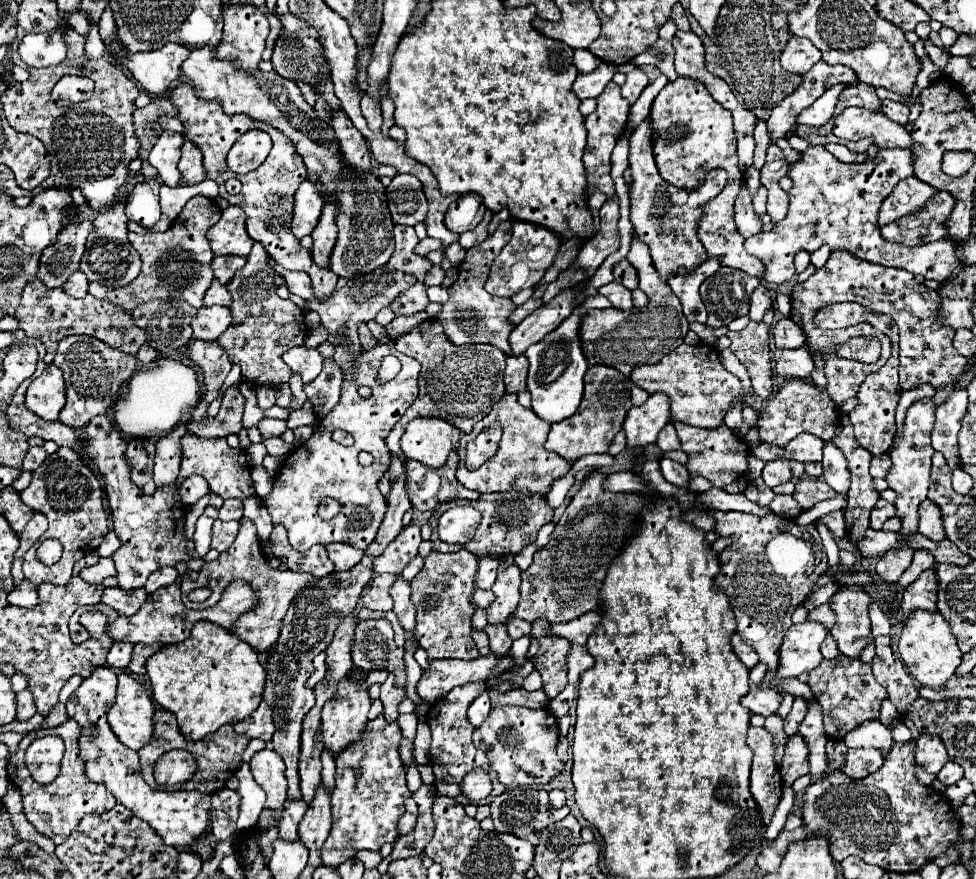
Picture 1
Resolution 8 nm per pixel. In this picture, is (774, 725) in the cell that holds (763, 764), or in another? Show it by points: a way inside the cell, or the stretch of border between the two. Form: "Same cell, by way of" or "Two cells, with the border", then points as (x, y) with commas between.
Two cells, with the border (764, 726), (773, 736), (773, 744), (775, 745), (774, 760), (777, 766), (779, 766)

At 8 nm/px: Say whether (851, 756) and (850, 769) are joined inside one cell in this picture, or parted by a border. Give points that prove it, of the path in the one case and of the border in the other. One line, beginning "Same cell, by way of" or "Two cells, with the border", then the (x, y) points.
Same cell, by way of (850, 763)

